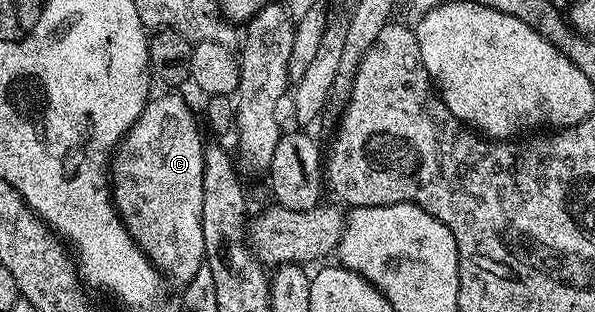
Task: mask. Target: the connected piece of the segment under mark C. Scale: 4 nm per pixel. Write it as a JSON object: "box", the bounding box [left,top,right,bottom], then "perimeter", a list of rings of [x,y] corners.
{"box":[110,93,205,284],"perimeter":[[[164,93],[144,104],[144,112],[134,121],[132,128],[125,133],[120,141],[119,147],[114,152],[114,158],[110,163],[110,194],[112,206],[120,214],[120,220],[124,223],[124,228],[130,233],[130,237],[144,250],[148,260],[156,267],[156,270],[164,276],[169,284],[188,284],[198,273],[198,269],[205,266],[204,262],[204,242],[202,241],[202,173],[204,172],[204,148],[205,142],[200,141],[200,131],[196,128],[196,119],[192,116],[192,111],[188,108],[186,100],[180,93]]]}

